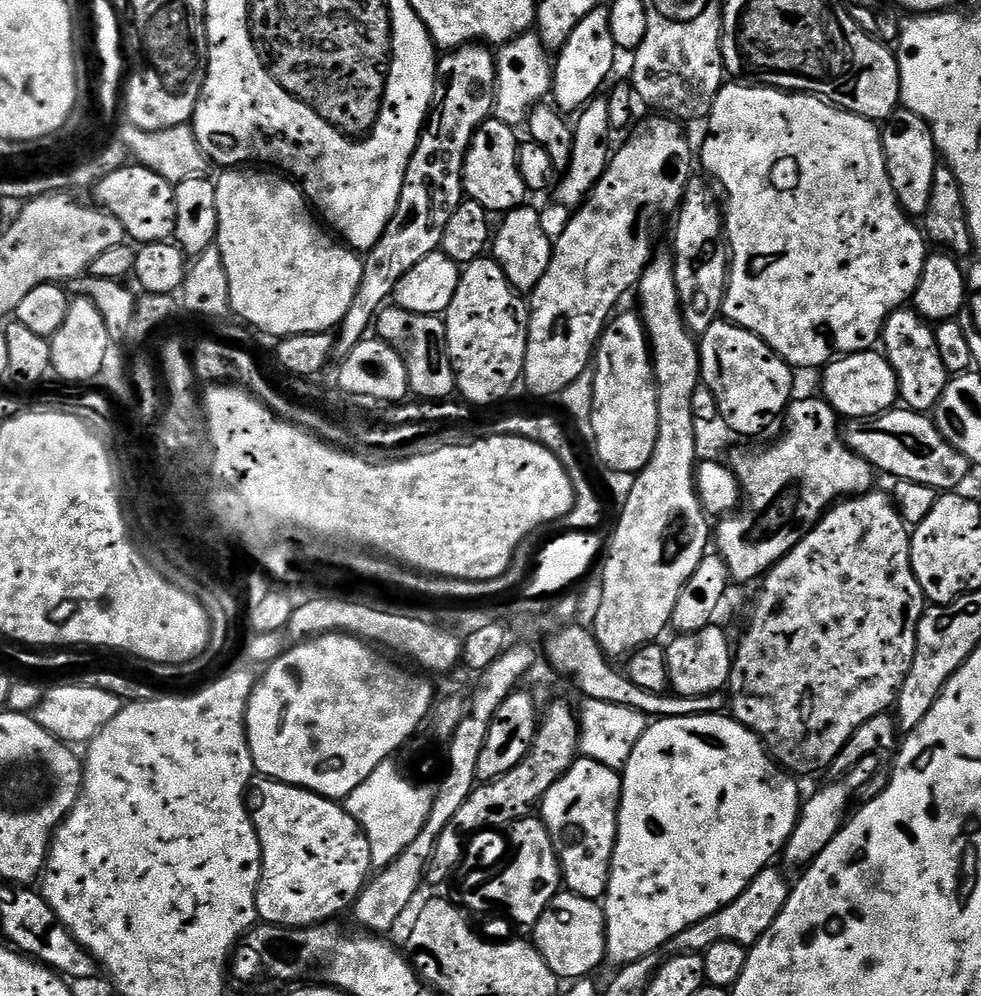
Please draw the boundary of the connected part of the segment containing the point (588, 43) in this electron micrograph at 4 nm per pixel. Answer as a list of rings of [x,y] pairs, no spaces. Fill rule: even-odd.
[[[607,7],[590,10],[590,14],[586,14],[586,18],[578,22],[578,26],[574,26],[570,38],[566,38],[555,57],[550,93],[555,107],[564,114],[579,113],[580,109],[599,93],[596,91],[607,82],[608,75],[616,64],[616,56],[618,57],[618,49],[613,36],[610,35],[610,14]]]

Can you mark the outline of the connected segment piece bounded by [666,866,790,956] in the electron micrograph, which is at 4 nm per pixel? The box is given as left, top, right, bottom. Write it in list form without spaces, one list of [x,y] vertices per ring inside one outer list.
[[[776,866],[764,868],[754,878],[754,882],[750,882],[750,886],[742,890],[738,898],[734,898],[734,902],[710,914],[710,918],[702,918],[702,922],[694,922],[694,926],[686,926],[682,934],[675,936],[666,945],[667,951],[678,956],[687,952],[702,954],[707,948],[714,946],[714,942],[738,942],[742,947],[749,949],[760,941],[762,934],[766,934],[770,926],[774,926],[774,918],[782,914],[782,906],[786,906],[789,891],[789,881],[784,881],[783,874],[776,869]]]

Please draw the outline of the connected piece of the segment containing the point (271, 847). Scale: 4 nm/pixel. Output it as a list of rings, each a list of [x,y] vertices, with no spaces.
[[[267,778],[253,779],[252,783],[248,785],[246,803],[248,814],[252,817],[252,825],[258,834],[258,842],[260,843],[262,874],[260,875],[258,894],[256,895],[256,914],[263,923],[274,924],[278,928],[308,928],[312,924],[335,921],[339,912],[344,912],[347,908],[349,911],[355,905],[361,890],[363,890],[370,879],[373,867],[372,859],[370,858],[370,842],[366,842],[366,834],[358,826],[358,822],[354,822],[354,818],[350,818],[350,814],[344,809],[343,803],[327,800],[327,798],[319,796],[316,792],[299,788],[293,784],[283,784],[277,780]]]

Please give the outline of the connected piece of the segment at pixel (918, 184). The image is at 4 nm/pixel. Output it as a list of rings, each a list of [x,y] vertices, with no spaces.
[[[897,110],[883,125],[882,139],[886,170],[890,174],[894,194],[909,216],[923,217],[926,206],[930,206],[930,190],[934,186],[934,170],[938,166],[938,153],[930,126],[918,114]]]

